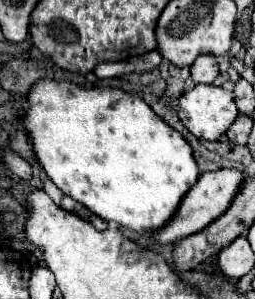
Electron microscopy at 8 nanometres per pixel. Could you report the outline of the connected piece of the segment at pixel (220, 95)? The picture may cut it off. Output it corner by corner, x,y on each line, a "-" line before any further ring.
195,85
175,101
175,111
197,139
207,141
219,141
239,115
235,95
215,85

